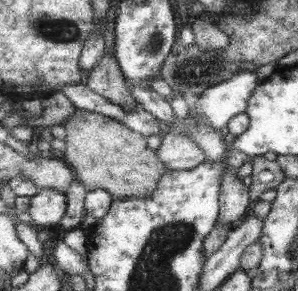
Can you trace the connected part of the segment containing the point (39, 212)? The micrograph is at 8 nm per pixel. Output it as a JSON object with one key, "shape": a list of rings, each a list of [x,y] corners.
{"shape":[[[40,189],[31,197],[28,212],[39,228],[55,227],[67,214],[67,196],[57,190]]]}

